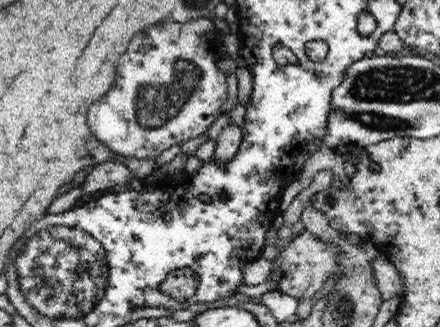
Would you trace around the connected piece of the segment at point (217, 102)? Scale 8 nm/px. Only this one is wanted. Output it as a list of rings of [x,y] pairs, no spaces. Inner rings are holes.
[[[212,16],[185,23],[164,21],[138,32],[130,42],[128,52],[118,60],[114,86],[89,107],[87,121],[92,135],[114,153],[142,160],[156,158],[172,146],[207,133],[212,122],[220,116],[221,108],[228,98],[227,78],[216,68],[214,58],[218,43]]]

